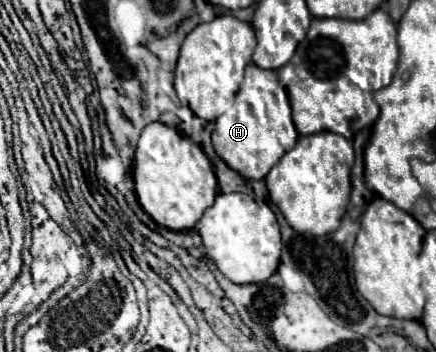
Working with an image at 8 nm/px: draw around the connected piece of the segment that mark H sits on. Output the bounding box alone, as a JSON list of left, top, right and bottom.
[212,64,298,180]

